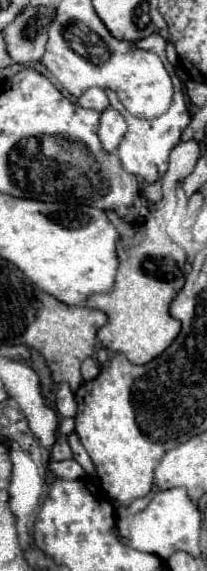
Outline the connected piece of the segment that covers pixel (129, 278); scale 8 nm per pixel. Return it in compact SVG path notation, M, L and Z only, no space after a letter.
M151 222L143 224L135 236L117 240L117 278L109 292L91 294L85 306L107 314L107 324L97 330L97 338L115 352L123 352L131 362L145 364L159 356L179 332L179 322L167 312L171 298L183 286L185 250L157 230Z

